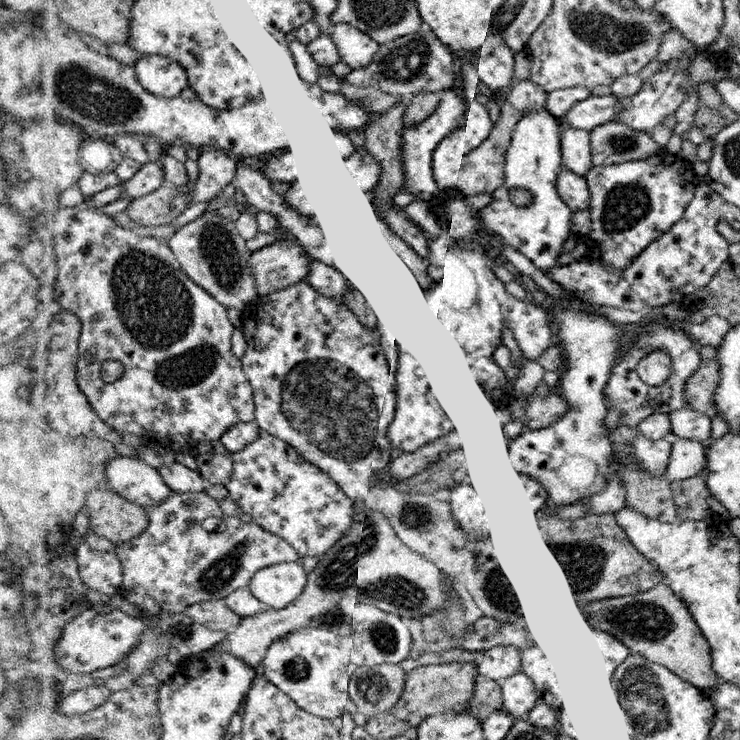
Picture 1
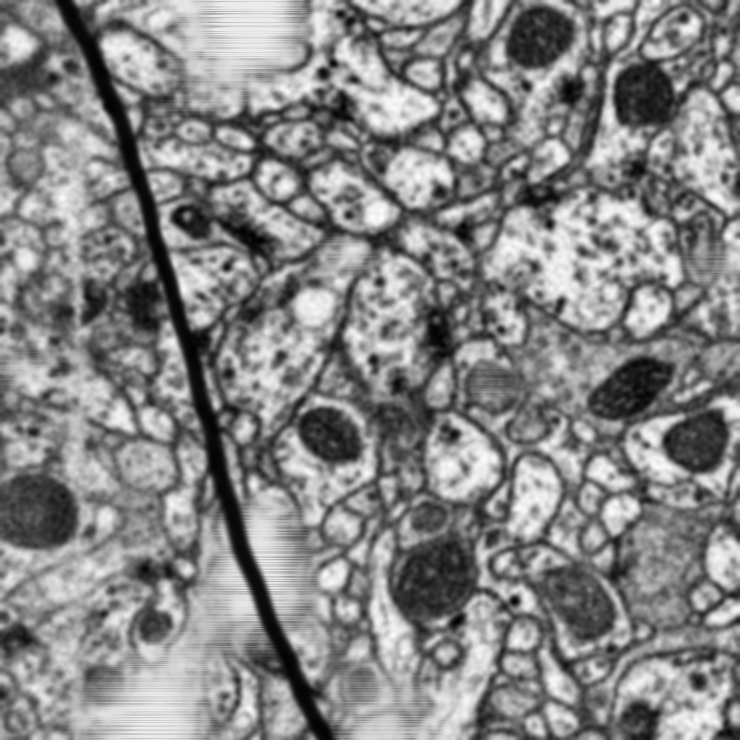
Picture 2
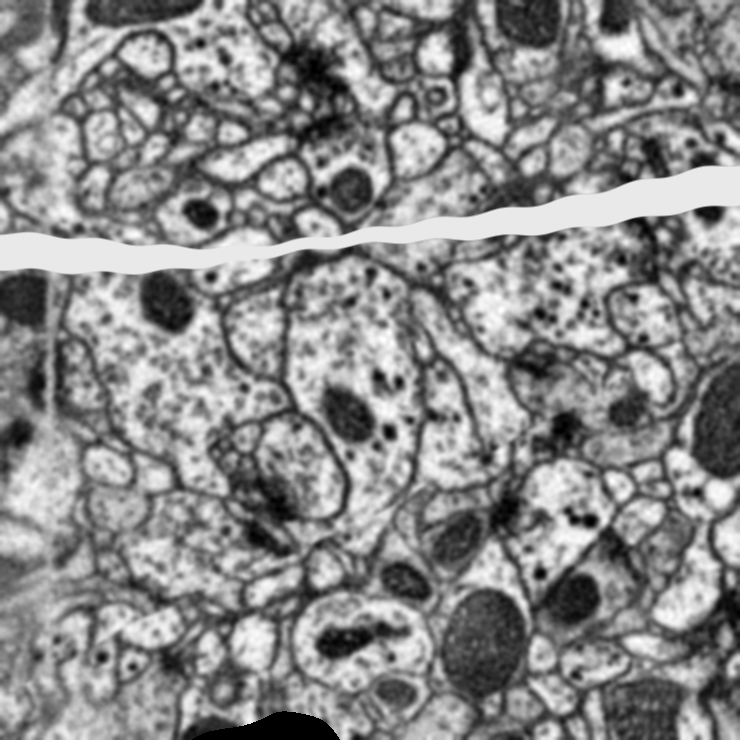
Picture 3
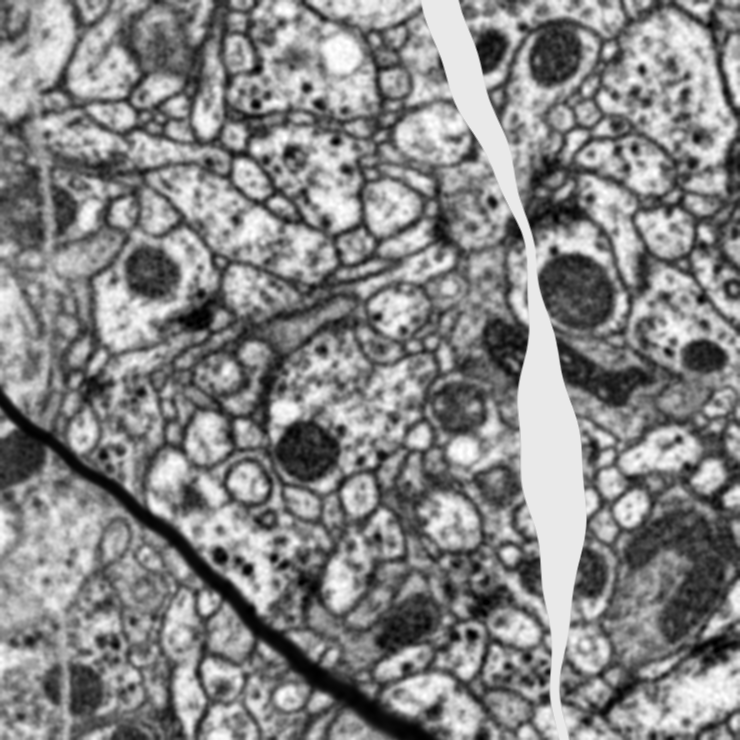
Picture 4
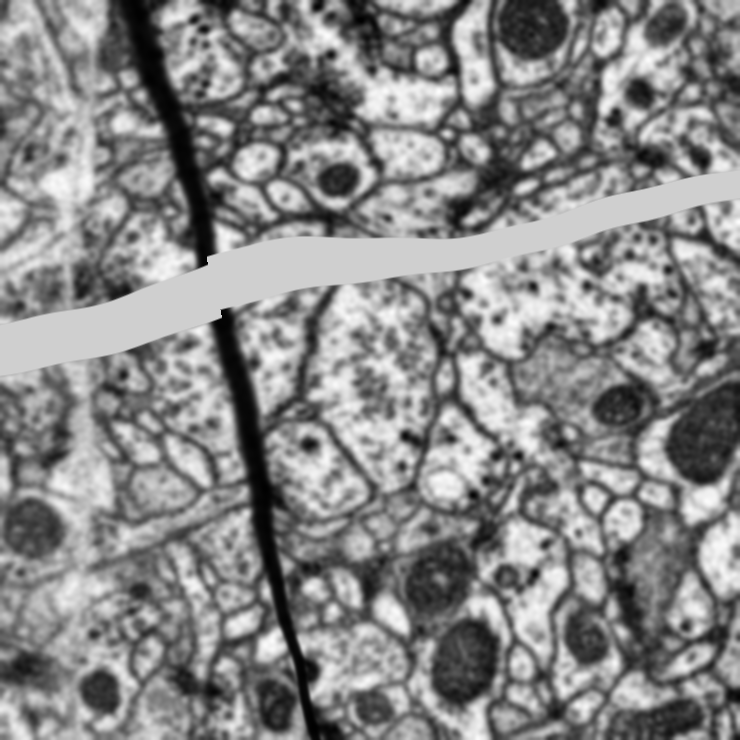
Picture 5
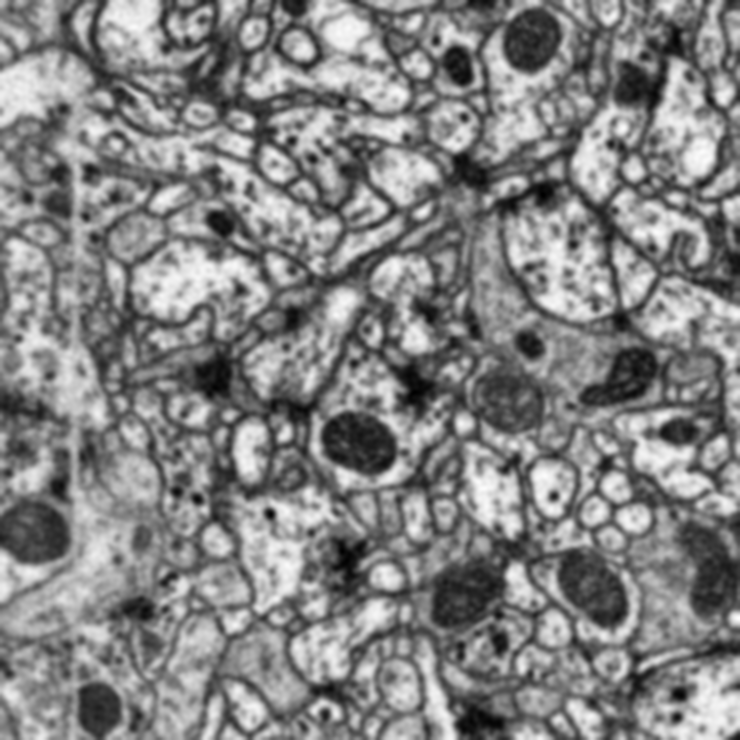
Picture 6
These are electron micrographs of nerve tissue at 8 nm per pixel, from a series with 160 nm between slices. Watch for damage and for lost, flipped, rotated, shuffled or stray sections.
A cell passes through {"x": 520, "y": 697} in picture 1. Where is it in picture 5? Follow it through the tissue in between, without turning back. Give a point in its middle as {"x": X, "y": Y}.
{"x": 524, "y": 697}

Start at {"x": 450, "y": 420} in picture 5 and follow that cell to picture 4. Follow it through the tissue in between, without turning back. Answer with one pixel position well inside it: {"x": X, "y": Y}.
{"x": 447, "y": 517}

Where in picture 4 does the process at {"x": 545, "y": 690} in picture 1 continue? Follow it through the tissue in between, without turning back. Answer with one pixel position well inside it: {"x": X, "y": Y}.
{"x": 584, "y": 578}

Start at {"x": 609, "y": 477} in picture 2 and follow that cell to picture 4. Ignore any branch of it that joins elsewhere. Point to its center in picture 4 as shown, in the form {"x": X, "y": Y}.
{"x": 611, "y": 484}

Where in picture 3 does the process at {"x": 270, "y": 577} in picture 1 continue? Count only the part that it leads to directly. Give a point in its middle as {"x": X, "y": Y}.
{"x": 325, "y": 572}

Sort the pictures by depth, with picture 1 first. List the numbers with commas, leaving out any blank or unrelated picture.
1, 3, 5, 2, 6, 4

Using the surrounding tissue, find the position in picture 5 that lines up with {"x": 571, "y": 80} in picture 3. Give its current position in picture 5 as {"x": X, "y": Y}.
{"x": 577, "y": 92}

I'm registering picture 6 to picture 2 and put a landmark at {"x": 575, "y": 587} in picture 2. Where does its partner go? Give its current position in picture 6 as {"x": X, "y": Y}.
{"x": 594, "y": 593}

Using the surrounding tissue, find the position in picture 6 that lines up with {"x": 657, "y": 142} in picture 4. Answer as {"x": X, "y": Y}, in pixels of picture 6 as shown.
{"x": 634, "y": 134}

